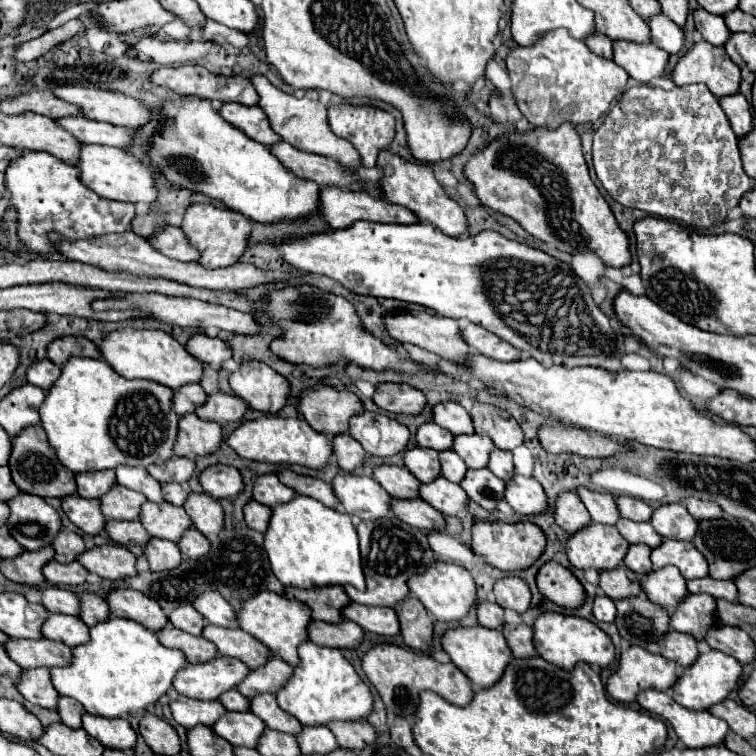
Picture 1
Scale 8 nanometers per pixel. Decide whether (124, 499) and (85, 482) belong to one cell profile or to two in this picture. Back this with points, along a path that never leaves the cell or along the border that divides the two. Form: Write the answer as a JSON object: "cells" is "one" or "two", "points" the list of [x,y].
{"cells":"two","points":[[99,499],[102,499],[102,496],[105,496],[108,492],[110,492],[112,488],[114,488],[114,486],[118,485]]}

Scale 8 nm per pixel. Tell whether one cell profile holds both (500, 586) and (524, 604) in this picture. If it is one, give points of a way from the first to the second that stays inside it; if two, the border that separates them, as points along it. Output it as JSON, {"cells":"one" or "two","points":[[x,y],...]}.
{"cells":"one","points":[[515,605]]}

